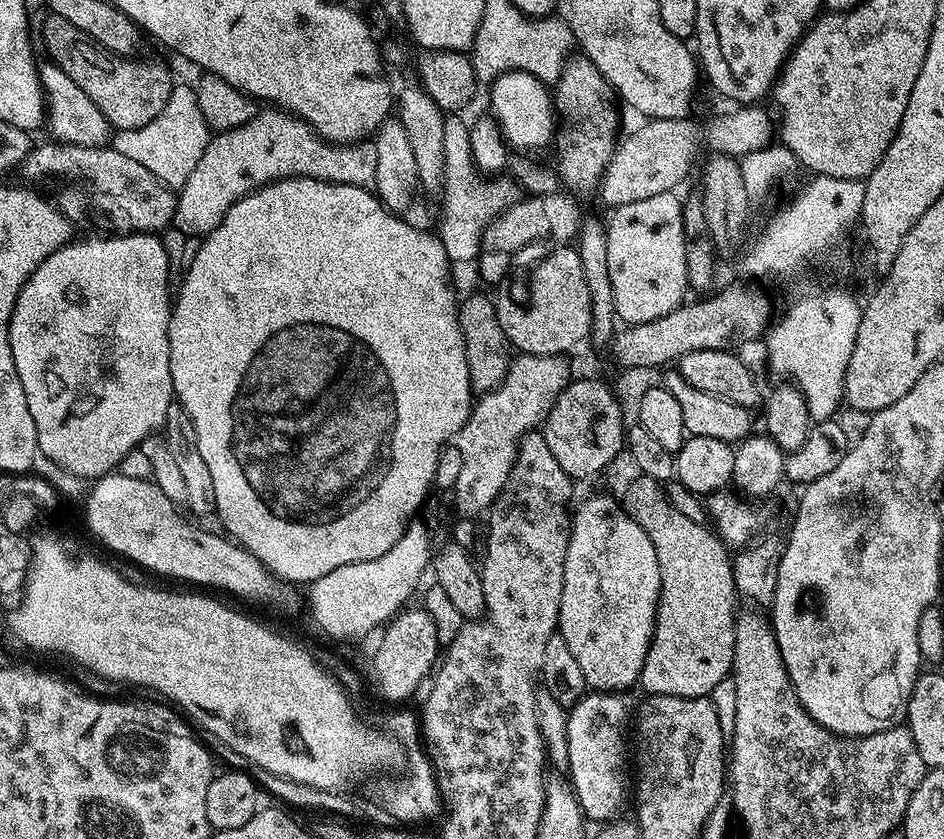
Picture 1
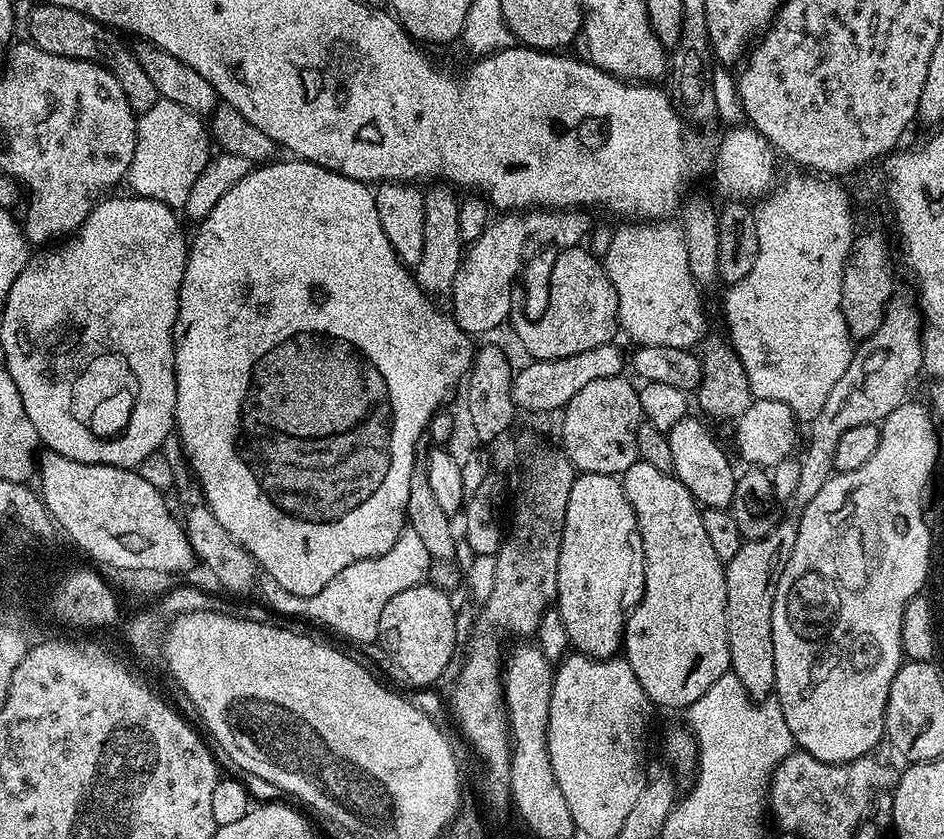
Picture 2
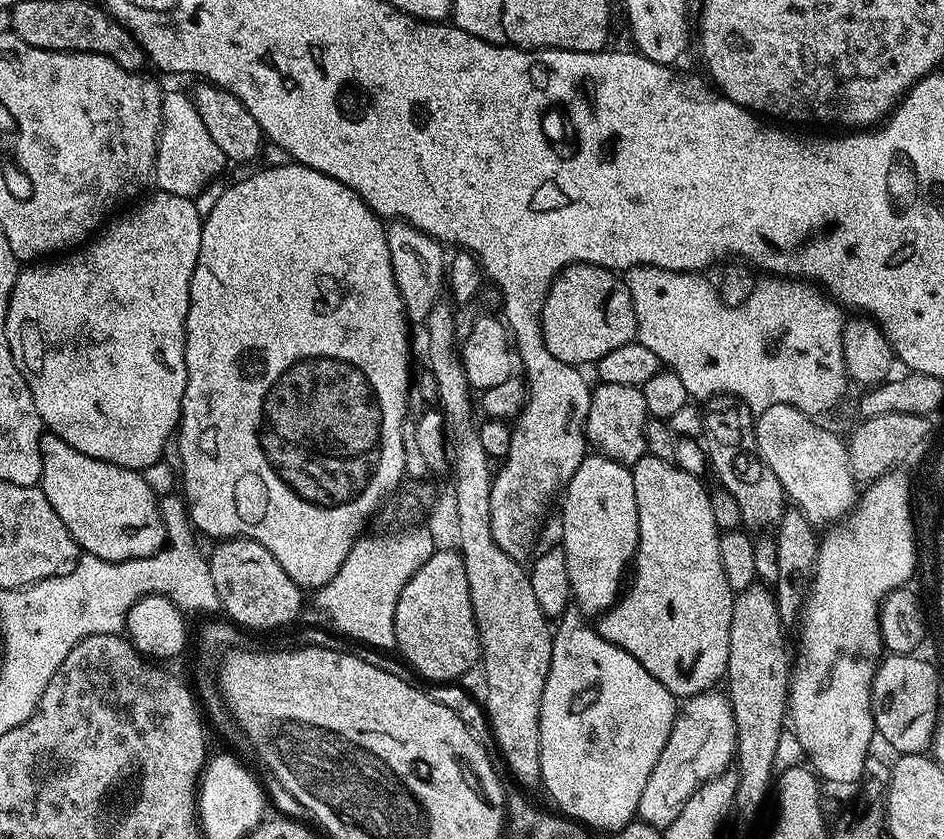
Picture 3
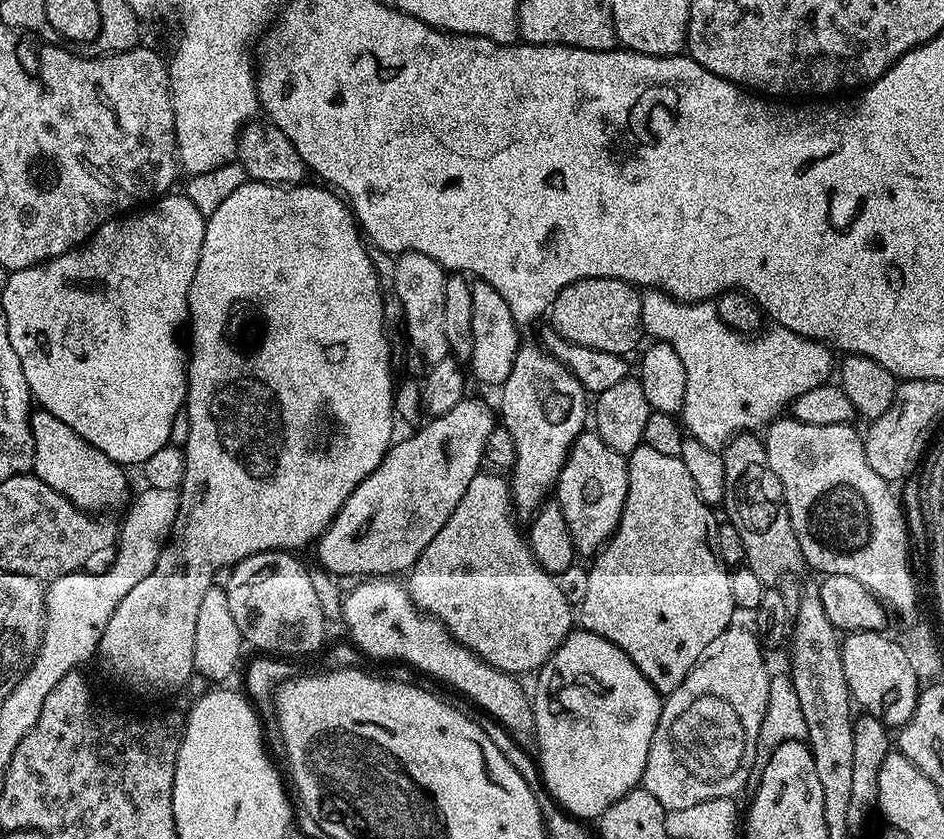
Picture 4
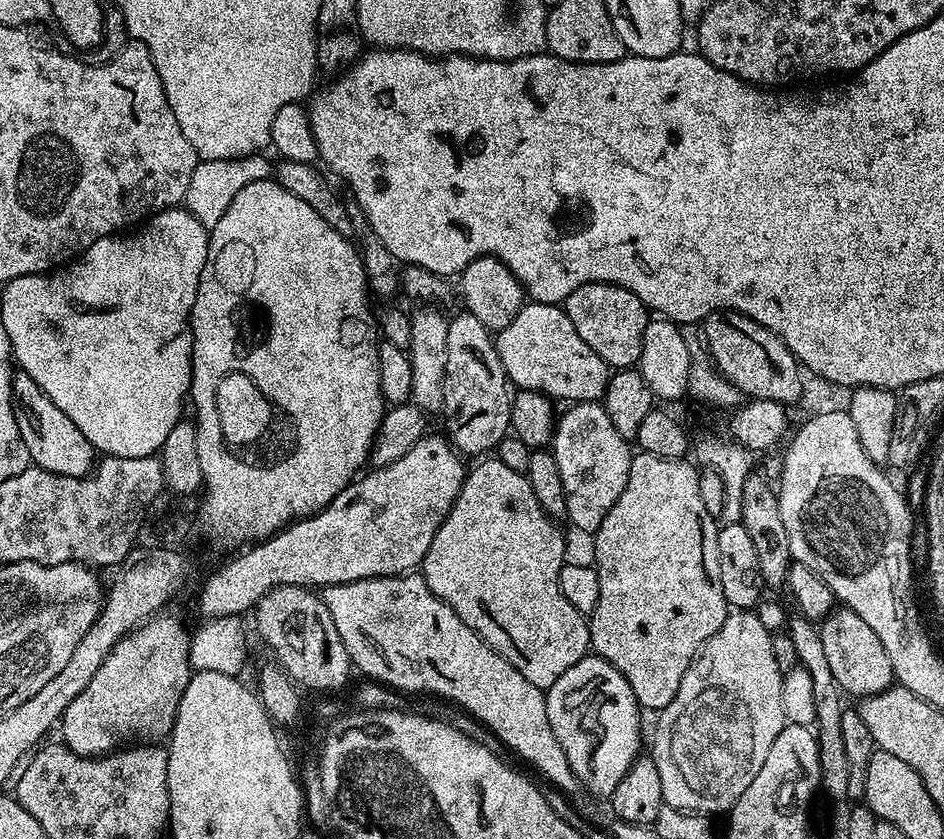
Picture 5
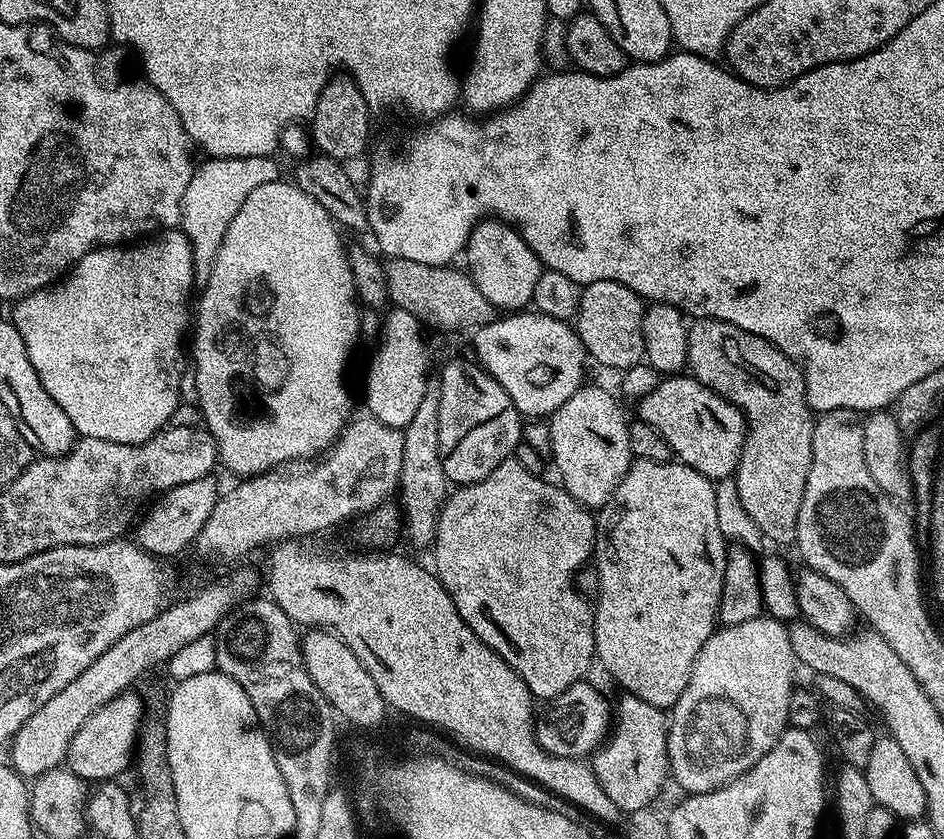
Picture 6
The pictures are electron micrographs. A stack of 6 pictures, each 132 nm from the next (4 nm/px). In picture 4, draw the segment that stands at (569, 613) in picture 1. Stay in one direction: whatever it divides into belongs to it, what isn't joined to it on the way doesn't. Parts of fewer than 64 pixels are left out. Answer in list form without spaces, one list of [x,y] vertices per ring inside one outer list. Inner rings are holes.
[[[585,430],[574,442],[570,454],[560,471],[560,479],[556,482],[554,498],[562,506],[562,514],[566,518],[566,526],[570,526],[570,538],[574,538],[574,546],[581,557],[591,557],[600,551],[608,543],[615,532],[622,506],[626,502],[628,493],[628,462],[623,456],[619,456],[594,430]]]

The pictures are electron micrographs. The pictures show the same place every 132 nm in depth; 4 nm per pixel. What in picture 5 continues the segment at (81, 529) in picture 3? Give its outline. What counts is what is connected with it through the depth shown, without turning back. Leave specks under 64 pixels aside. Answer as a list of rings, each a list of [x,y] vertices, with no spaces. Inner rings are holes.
[[[17,371],[12,377],[12,409],[14,418],[18,422],[18,430],[22,434],[22,442],[26,442],[26,450],[30,450],[32,464],[37,468],[44,468],[54,474],[63,476],[87,476],[93,471],[98,460],[98,453],[92,443],[46,398],[46,394],[30,378],[30,374]]]

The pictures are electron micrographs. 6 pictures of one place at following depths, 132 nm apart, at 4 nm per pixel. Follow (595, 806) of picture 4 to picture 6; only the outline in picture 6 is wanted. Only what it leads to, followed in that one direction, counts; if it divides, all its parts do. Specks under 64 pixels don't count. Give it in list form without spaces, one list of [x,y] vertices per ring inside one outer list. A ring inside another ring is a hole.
[[[581,682],[570,686],[547,705],[544,713],[536,716],[536,737],[550,754],[555,756],[591,757],[604,743],[610,731],[610,700],[594,685]]]

